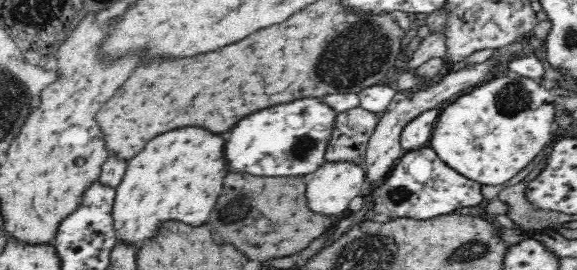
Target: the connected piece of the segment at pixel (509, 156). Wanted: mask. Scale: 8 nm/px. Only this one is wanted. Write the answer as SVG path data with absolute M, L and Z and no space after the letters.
M513 71L457 96L450 104L451 106L448 105L438 116L428 146L431 146L437 152L437 156L453 170L482 186L507 183L533 162L537 154L543 150L543 146L551 140L551 127L555 115L551 92L540 82L519 76Z

